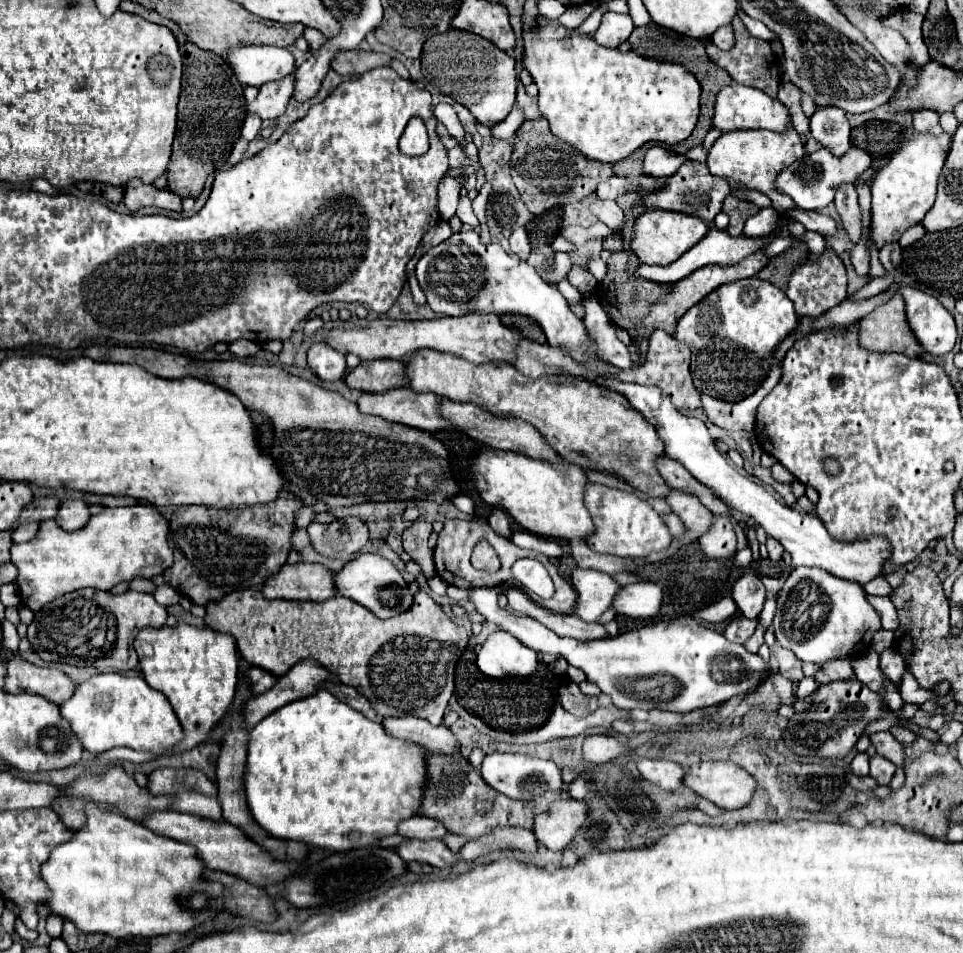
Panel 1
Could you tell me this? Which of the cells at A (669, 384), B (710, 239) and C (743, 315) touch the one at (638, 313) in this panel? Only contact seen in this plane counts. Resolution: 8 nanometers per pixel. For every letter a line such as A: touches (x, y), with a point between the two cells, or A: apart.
A: touches (651, 333)
B: touches (696, 269)
C: touches (707, 295)

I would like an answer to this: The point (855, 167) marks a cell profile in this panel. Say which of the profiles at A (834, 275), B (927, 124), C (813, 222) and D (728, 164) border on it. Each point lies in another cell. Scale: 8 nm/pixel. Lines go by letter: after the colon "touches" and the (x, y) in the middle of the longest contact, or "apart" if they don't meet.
A: apart
B: apart
C: touches (807, 209)
D: touches (780, 174)

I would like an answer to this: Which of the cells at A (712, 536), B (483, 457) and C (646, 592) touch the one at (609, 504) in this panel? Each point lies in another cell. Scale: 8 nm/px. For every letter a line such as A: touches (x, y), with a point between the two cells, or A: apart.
A: apart
B: touches (587, 510)
C: apart

